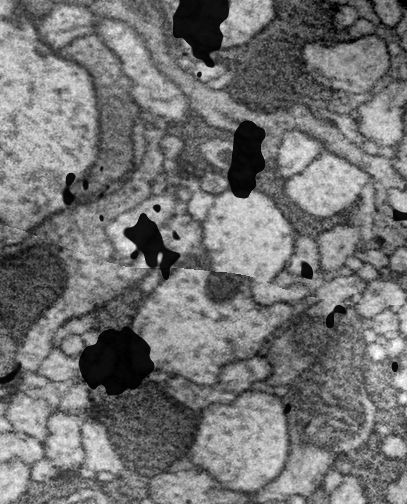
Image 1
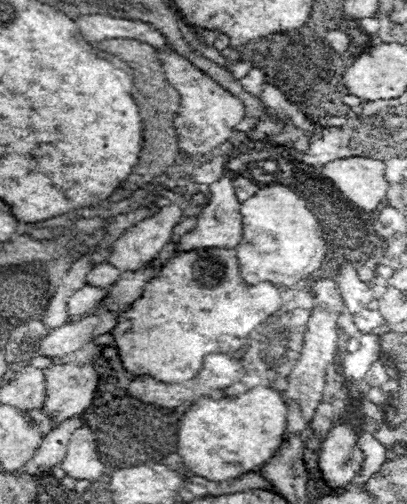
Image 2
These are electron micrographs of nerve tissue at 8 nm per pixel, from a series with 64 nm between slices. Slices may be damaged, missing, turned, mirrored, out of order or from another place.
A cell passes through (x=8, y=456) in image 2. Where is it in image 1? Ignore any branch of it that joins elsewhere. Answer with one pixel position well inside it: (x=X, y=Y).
(x=6, y=484)

